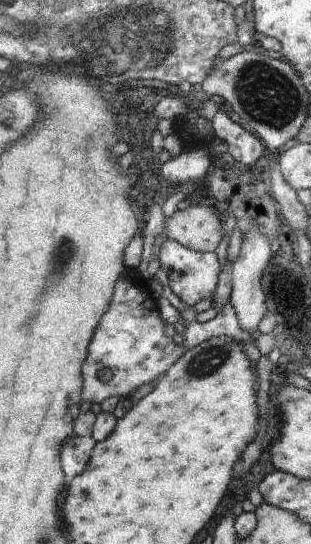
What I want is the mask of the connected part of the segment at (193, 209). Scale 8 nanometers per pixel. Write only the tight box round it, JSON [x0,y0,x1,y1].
[165,202,223,253]

